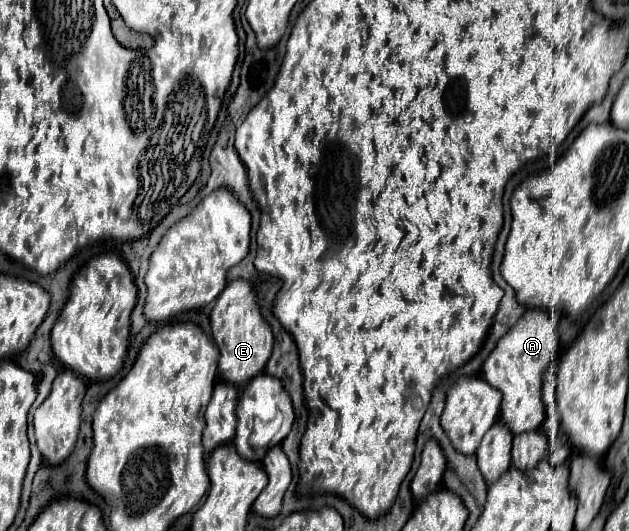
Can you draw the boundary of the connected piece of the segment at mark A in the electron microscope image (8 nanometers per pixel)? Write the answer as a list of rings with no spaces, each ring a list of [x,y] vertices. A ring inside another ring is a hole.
[[[527,310],[521,320],[497,342],[493,352],[483,364],[483,378],[495,390],[503,394],[501,400],[501,420],[509,424],[513,434],[537,430],[545,420],[543,402],[543,378],[555,356],[557,336],[555,328],[545,310]]]

